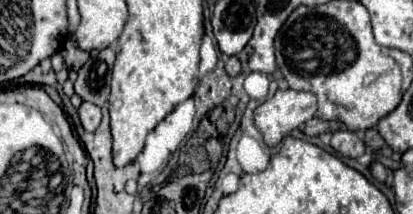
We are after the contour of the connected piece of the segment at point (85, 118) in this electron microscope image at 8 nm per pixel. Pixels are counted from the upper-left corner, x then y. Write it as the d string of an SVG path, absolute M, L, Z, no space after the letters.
M82 103L82 107L78 109L78 115L80 115L80 121L82 121L82 127L86 131L94 131L98 125L100 125L100 107L96 107L94 103Z

